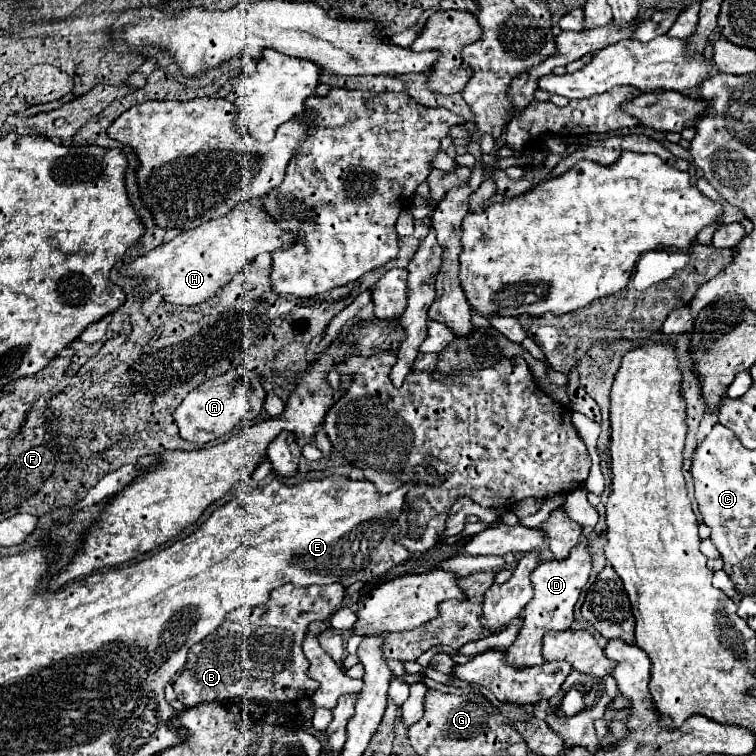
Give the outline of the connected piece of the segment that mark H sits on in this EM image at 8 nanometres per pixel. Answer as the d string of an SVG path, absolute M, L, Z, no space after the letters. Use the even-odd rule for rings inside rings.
M252 199L238 203L232 211L218 219L202 223L196 229L182 231L174 241L148 251L146 255L126 265L124 273L154 279L158 283L158 291L168 303L198 305L212 297L214 291L228 283L242 267L252 263L256 255L292 247L296 241L296 233L282 229L276 219L270 219L270 215L266 215L262 201Z

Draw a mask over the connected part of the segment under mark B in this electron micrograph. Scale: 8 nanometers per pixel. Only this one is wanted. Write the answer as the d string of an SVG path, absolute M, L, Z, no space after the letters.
M292 583L282 585L270 593L270 601L252 609L236 609L228 619L218 627L216 633L208 635L188 651L188 661L184 671L174 681L174 691L178 701L186 707L196 707L210 701L226 699L254 699L262 703L286 703L298 701L312 695L318 689L318 683L306 675L308 659L302 651L302 639L308 632L308 626L314 621L324 621L332 617L344 599L344 587L340 583L332 585L310 585L294 587Z

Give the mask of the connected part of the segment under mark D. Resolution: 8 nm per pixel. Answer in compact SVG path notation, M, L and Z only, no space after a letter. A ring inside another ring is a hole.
M584 543L576 545L566 559L552 559L552 561L542 561L538 567L532 571L532 577L536 583L534 585L534 597L524 609L524 623L522 629L516 637L516 641L508 647L508 663L516 667L526 667L526 665L538 665L544 663L542 659L542 637L546 631L556 629L568 629L574 621L574 605L580 597L582 587L588 583L590 575L590 553Z

